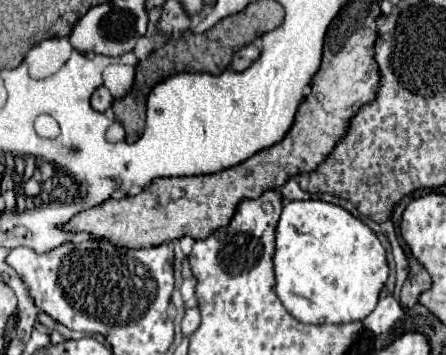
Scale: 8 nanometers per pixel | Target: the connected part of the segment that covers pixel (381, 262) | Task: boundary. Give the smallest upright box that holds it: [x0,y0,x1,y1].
[274,200,388,324]

